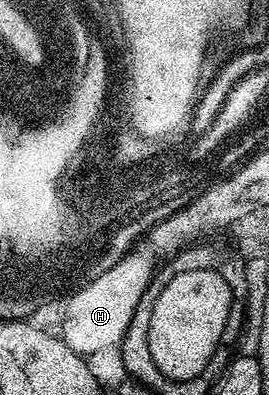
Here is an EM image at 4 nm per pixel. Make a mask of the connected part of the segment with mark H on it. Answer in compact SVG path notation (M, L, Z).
M126 253L115 266L108 268L108 272L96 276L96 280L88 283L83 290L69 295L60 337L74 354L91 356L101 350L110 350L113 346L115 349L121 343L135 308L146 296L146 286L152 277L149 260L142 254L134 253Z

